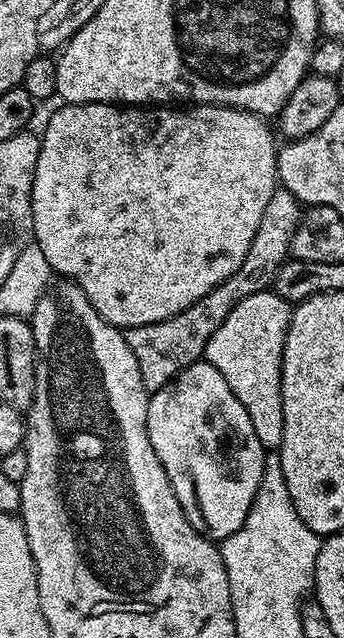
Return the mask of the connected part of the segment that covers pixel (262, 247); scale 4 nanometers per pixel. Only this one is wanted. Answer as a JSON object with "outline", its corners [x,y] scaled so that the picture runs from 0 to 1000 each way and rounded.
{"outline":[[[823,292],[805,293],[785,317],[773,317],[762,348],[750,348],[750,361],[738,361],[738,373],[727,379],[727,392],[715,392],[715,404],[703,404],[703,417],[692,417],[692,423],[680,423],[669,436],[657,436],[631,451],[610,455],[610,461],[576,467],[564,480],[541,480],[529,492],[506,492],[506,498],[358,516],[366,542],[378,542],[378,549],[390,549],[390,561],[401,561],[401,580],[433,618],[483,605],[532,577],[549,577],[590,560],[622,517],[634,517],[634,511],[657,505],[657,492],[669,492],[669,486],[680,486],[680,480],[692,480],[703,467],[782,456],[814,415],[840,406],[855,361],[875,337],[872,315]]]}

